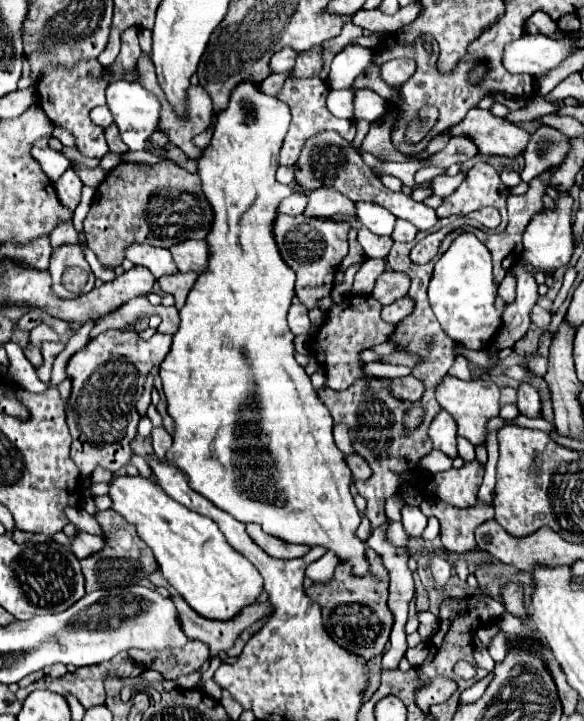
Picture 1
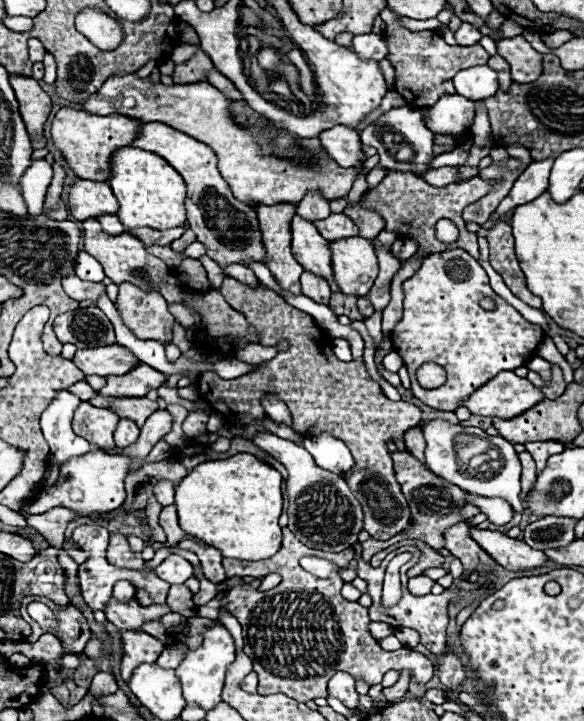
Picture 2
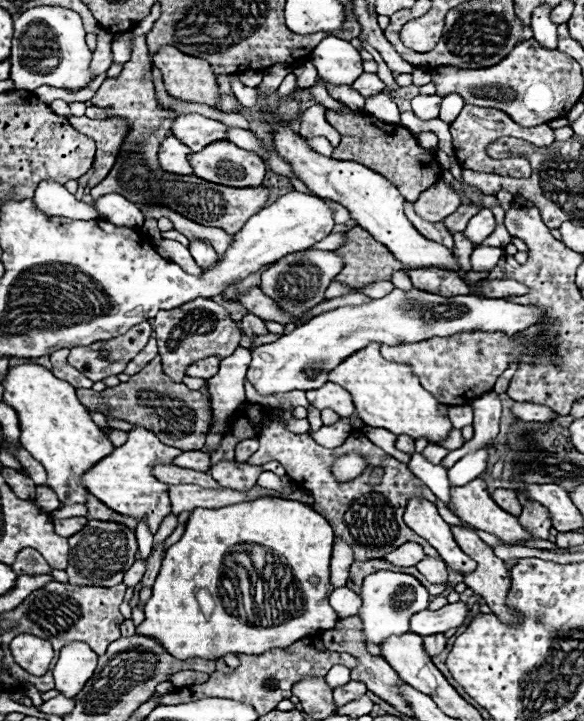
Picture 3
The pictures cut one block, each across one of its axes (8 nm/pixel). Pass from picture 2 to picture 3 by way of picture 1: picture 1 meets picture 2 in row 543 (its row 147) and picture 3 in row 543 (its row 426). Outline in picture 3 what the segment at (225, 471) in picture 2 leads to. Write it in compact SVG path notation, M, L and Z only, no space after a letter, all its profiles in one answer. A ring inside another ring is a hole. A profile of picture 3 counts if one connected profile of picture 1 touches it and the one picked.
M258 498L222 508L192 510L184 536L166 550L152 598L144 606L146 618L136 626L136 634L154 638L180 660L220 660L226 654L258 656L274 648L284 650L296 640L334 628L338 614L328 604L328 596L334 592L330 584L332 540L332 526L310 506L296 500ZM238 542L258 542L284 556L276 558L276 570L264 572L264 608L244 608L238 592L236 606L228 608L220 594L224 557Z

